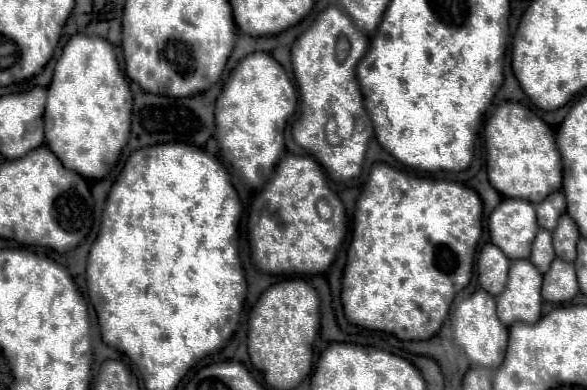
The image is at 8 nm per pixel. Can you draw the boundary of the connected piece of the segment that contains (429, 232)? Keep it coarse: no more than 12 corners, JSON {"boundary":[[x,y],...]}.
{"boundary":[[376,163],[348,323],[430,339],[472,275],[482,201]]}

